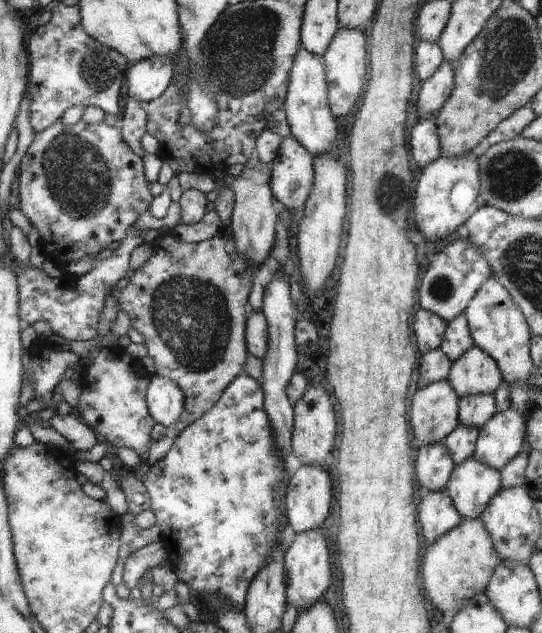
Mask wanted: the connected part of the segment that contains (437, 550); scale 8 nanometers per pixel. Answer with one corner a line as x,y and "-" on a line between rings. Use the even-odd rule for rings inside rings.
478,517
462,519
458,527
450,529
434,543
426,542
424,548
426,552
421,558
422,588
430,603
436,607
438,613
435,616
438,617
446,611
462,609
464,603
468,603
476,595
485,593
494,567
502,562
500,555
494,549
488,529

